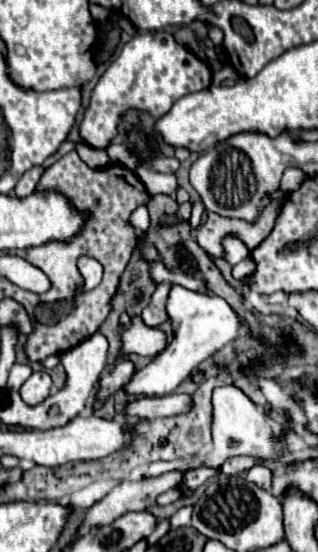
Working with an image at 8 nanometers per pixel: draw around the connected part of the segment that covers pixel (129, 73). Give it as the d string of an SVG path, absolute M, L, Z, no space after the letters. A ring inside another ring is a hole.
M153 31L133 37L109 69L101 75L91 95L91 105L85 111L85 119L79 127L85 143L95 149L103 149L117 133L117 123L123 111L135 107L145 109L155 117L163 117L175 101L183 95L203 91L211 85L211 71L206 62L199 59L188 48L179 45L167 31Z

